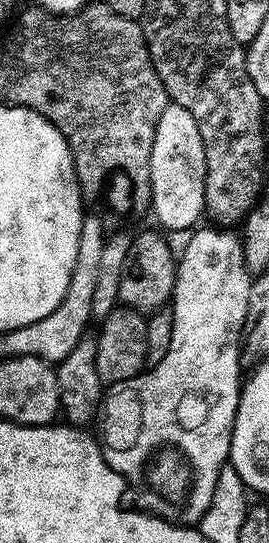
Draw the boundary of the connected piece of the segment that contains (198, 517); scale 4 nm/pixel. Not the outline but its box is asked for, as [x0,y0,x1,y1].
[99,227,251,527]

